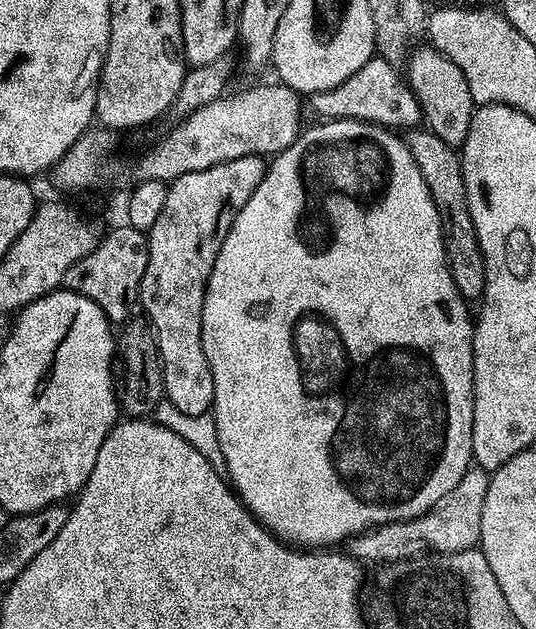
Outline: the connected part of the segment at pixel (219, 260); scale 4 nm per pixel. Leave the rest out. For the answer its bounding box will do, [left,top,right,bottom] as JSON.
[202,120,474,550]

